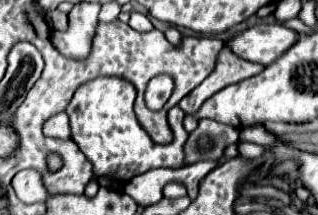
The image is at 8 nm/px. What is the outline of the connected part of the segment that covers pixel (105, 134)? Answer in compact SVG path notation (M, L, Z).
M105 76L79 86L79 90L75 92L73 100L67 106L73 140L77 142L81 152L93 162L97 178L113 174L115 180L125 184L139 172L160 167L177 169L184 166L183 144L189 136L189 132L183 126L185 112L179 106L173 106L169 110L169 128L173 130L173 140L169 144L157 144L149 136L149 132L139 124L133 112L135 96L137 92L131 82L115 76Z

